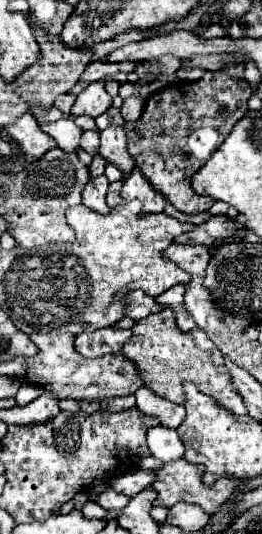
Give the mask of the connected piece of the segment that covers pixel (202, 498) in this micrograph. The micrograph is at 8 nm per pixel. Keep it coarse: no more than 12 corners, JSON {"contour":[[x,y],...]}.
{"contour":[[184,458],[156,470],[154,506],[178,502],[210,516],[236,492],[240,480],[202,484],[204,466]]}

